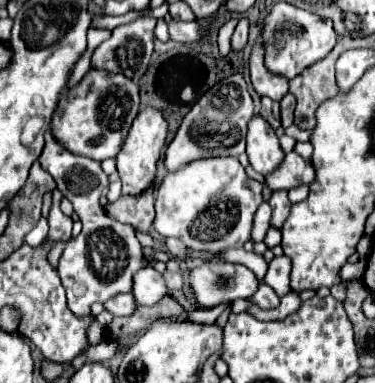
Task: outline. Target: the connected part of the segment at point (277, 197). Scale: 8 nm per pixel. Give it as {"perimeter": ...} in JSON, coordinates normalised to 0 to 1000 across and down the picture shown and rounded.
{"perimeter":[[[728,499],[717,535],[728,540],[723,587],[739,593],[739,598],[749,598],[749,587],[760,582],[765,561],[771,561],[771,546],[776,546],[776,525],[765,520],[765,499]]]}

